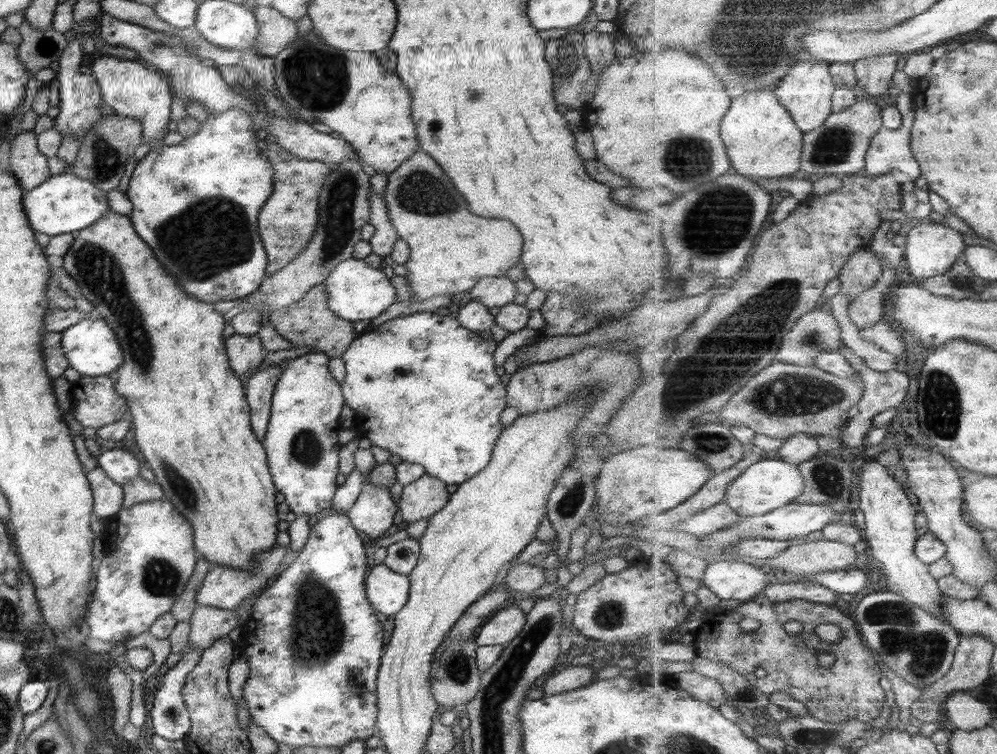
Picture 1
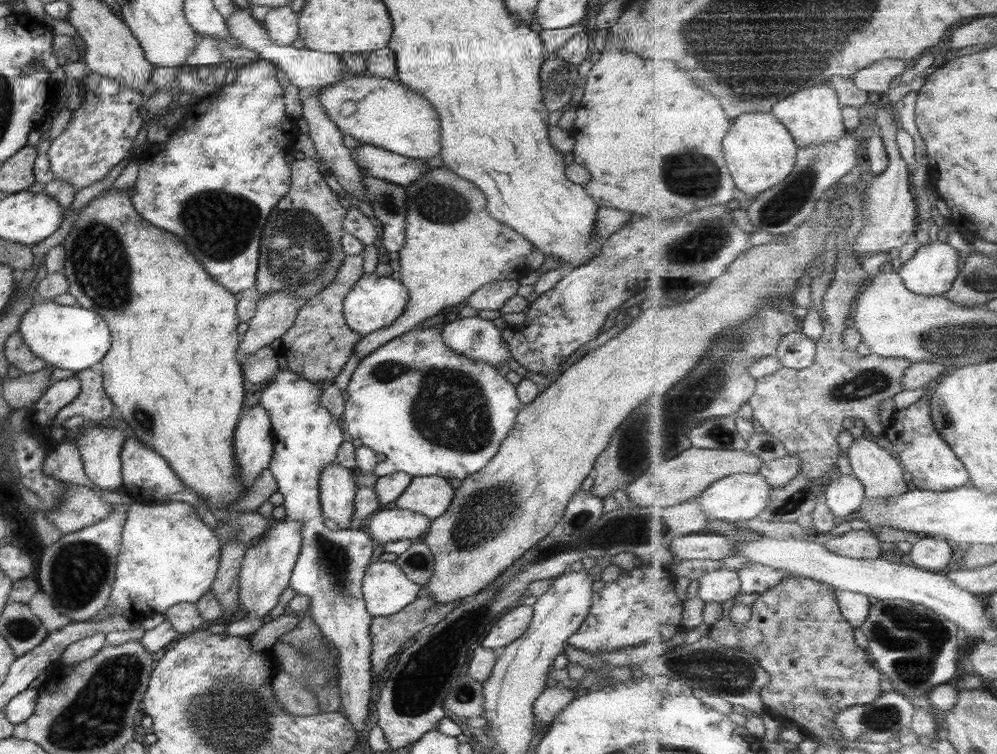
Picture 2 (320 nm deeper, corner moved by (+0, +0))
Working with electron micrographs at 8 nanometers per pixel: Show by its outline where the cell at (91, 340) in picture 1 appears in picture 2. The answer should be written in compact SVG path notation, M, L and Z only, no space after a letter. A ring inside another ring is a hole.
M37 300L25 312L23 312L17 331L23 344L29 350L52 368L65 369L66 371L79 372L89 368L98 367L101 357L110 347L110 330L107 323L96 312L83 308L75 303L72 306L59 305L53 300Z

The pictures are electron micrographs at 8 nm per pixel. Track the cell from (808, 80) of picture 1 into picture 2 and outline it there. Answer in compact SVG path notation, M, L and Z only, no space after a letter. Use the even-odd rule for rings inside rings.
M825 82L819 86L800 90L797 94L781 100L779 104L773 106L773 115L777 116L781 124L789 130L800 149L806 146L837 143L839 139L845 137L845 130L847 130L837 91Z

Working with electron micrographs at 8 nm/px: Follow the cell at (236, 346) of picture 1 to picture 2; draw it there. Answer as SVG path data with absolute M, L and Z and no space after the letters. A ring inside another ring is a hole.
M264 346L255 354L239 355L240 369L243 371L244 379L252 385L267 386L278 371L277 361L275 361L278 351L274 346Z

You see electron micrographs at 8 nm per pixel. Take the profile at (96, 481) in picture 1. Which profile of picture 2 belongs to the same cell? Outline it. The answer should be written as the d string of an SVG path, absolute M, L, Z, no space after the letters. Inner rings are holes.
M90 425L74 437L74 445L79 453L83 474L101 490L117 491L122 486L120 452L126 439L120 429Z

